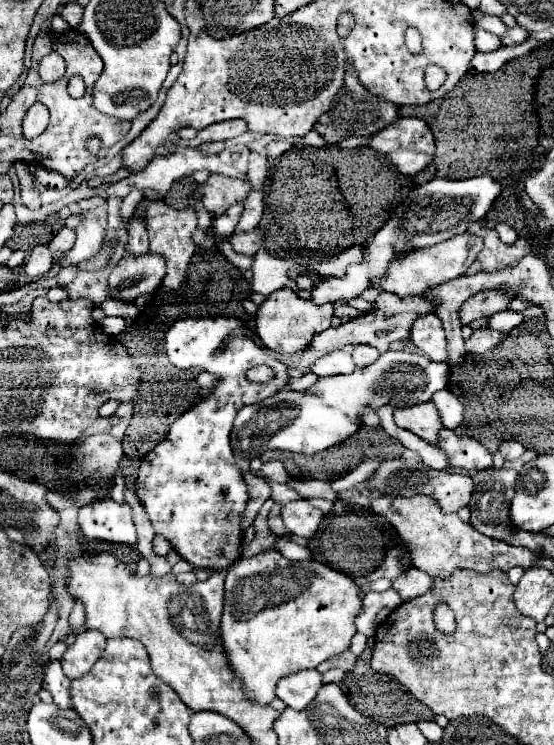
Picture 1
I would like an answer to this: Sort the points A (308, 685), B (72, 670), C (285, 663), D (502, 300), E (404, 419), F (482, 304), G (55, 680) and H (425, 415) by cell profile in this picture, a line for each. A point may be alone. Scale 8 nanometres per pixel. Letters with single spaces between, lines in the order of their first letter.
A
B
C
D F
E H
G

